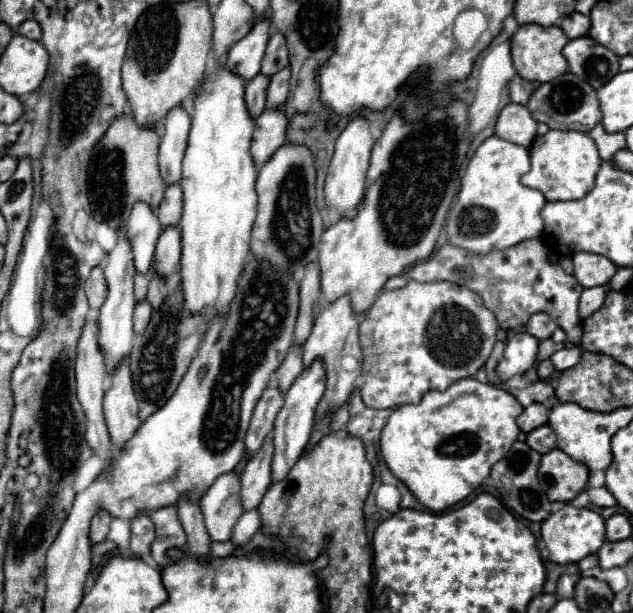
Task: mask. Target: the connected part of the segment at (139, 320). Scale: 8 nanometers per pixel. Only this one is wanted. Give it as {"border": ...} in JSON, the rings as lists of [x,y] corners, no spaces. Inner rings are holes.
{"border":[[[140,300],[136,304],[136,310],[134,310],[134,332],[144,332],[146,324],[150,322],[150,316],[152,316],[152,306],[148,300]]]}

